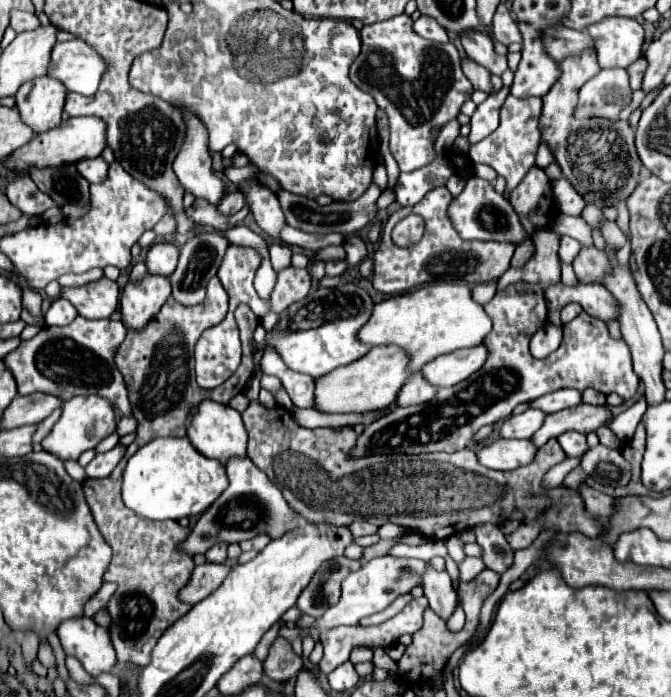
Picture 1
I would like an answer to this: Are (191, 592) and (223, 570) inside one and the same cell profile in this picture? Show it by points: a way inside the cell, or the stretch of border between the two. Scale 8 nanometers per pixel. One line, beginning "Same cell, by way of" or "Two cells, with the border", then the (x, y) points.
Same cell, by way of (196, 594)

